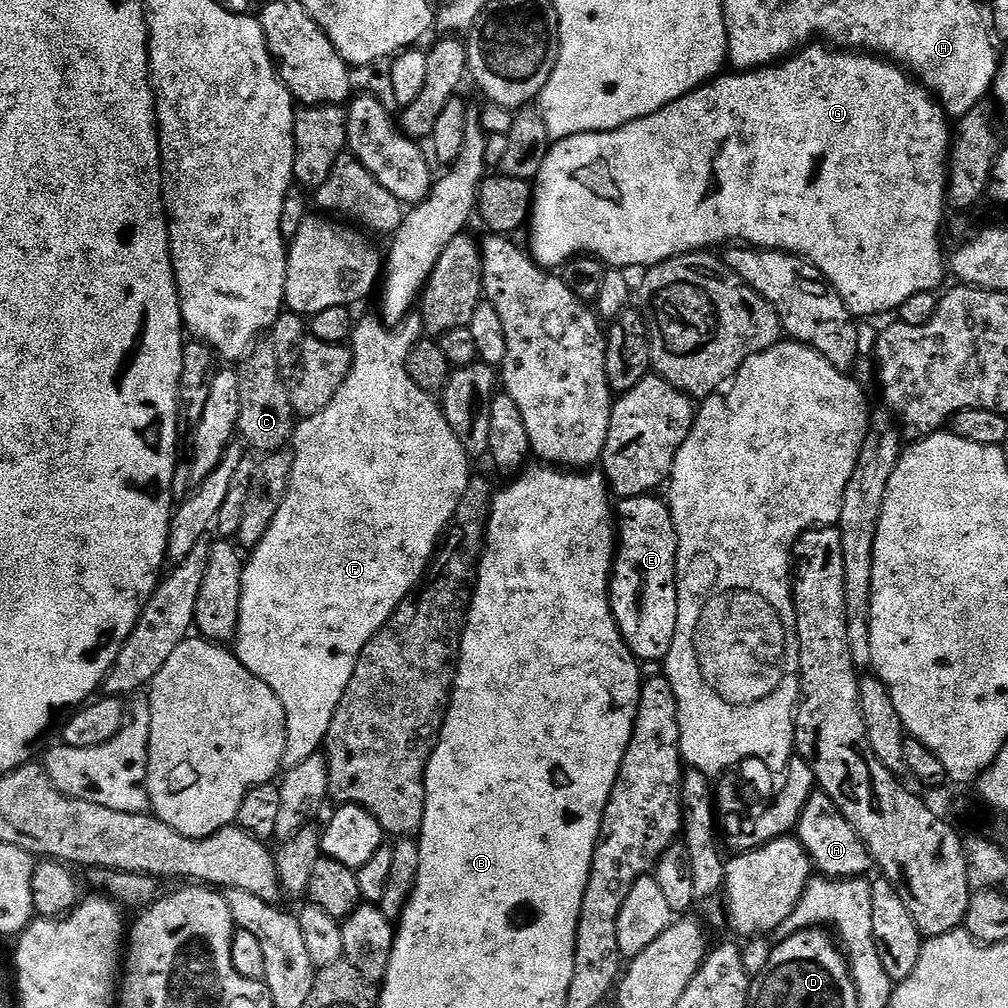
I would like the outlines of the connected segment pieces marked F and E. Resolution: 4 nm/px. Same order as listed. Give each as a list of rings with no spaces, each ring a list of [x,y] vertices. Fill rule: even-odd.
[[[413,314],[399,326],[389,326],[383,320],[375,315],[368,316],[365,320],[357,319],[355,321],[350,347],[352,350],[352,369],[346,378],[346,382],[342,382],[342,386],[338,390],[338,394],[334,394],[334,398],[330,402],[330,406],[326,406],[326,410],[322,410],[316,416],[305,416],[298,424],[298,440],[300,438],[300,452],[294,455],[294,466],[290,474],[290,486],[286,498],[282,502],[282,506],[278,510],[278,514],[274,514],[274,522],[270,522],[270,530],[266,530],[266,538],[262,538],[262,542],[258,547],[251,549],[250,559],[245,563],[244,573],[242,574],[242,606],[240,607],[240,621],[238,622],[238,630],[234,641],[234,651],[236,656],[242,662],[242,666],[246,666],[246,670],[250,670],[250,674],[254,674],[258,678],[262,678],[262,682],[266,682],[266,686],[270,686],[270,690],[274,690],[274,694],[282,702],[282,710],[286,710],[286,754],[284,755],[284,768],[289,769],[294,766],[301,765],[306,762],[306,758],[317,755],[325,747],[328,731],[330,730],[330,722],[334,718],[334,710],[338,710],[338,702],[342,702],[342,694],[346,694],[346,686],[350,686],[350,678],[354,674],[354,666],[358,662],[358,658],[362,654],[362,650],[366,650],[366,646],[370,642],[370,638],[374,638],[374,634],[378,634],[378,630],[387,620],[392,617],[394,610],[398,605],[405,603],[411,597],[414,589],[424,579],[429,564],[432,563],[432,557],[436,554],[436,549],[440,542],[440,537],[444,535],[447,527],[452,522],[452,515],[456,513],[458,502],[462,498],[462,494],[466,490],[470,479],[470,471],[468,472],[468,463],[470,457],[468,452],[462,446],[462,442],[458,442],[458,438],[454,438],[454,430],[450,430],[450,422],[446,422],[444,417],[443,407],[439,403],[436,404],[431,395],[423,392],[414,382],[414,378],[410,378],[408,373],[408,355],[410,350],[422,338],[424,332],[424,323],[420,320],[419,315]]]
[[[649,494],[623,498],[614,508],[618,543],[608,593],[618,630],[626,646],[641,662],[667,660],[670,646],[674,646],[674,630],[678,626],[678,534],[672,511],[658,497]]]

